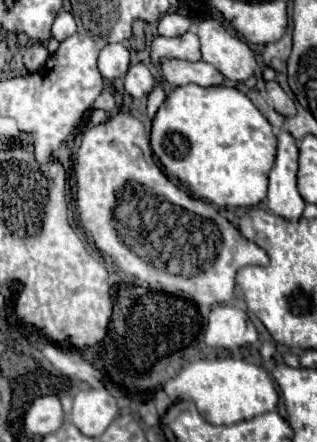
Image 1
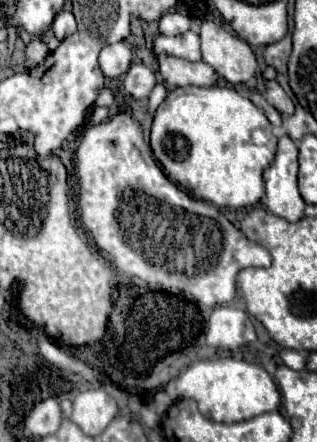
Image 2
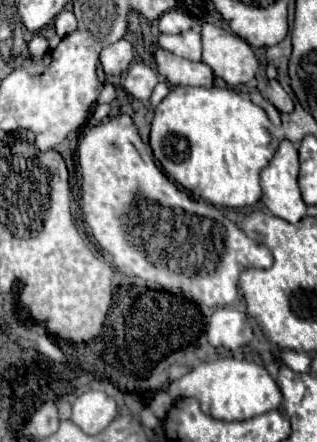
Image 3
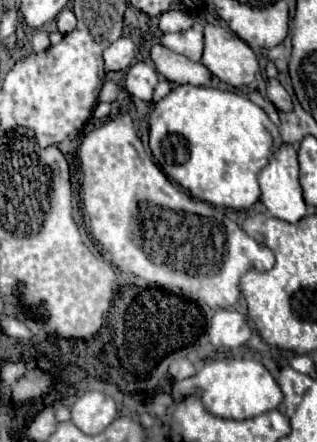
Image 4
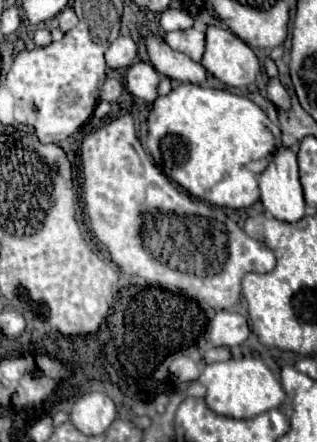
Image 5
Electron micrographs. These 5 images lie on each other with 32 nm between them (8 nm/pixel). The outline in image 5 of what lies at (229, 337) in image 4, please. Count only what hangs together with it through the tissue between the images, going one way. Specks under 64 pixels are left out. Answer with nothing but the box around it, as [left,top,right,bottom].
[210,310,250,348]

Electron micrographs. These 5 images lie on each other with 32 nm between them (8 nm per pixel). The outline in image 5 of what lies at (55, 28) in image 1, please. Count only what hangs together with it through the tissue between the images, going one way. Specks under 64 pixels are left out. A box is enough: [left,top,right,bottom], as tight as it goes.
[58,8,78,32]

